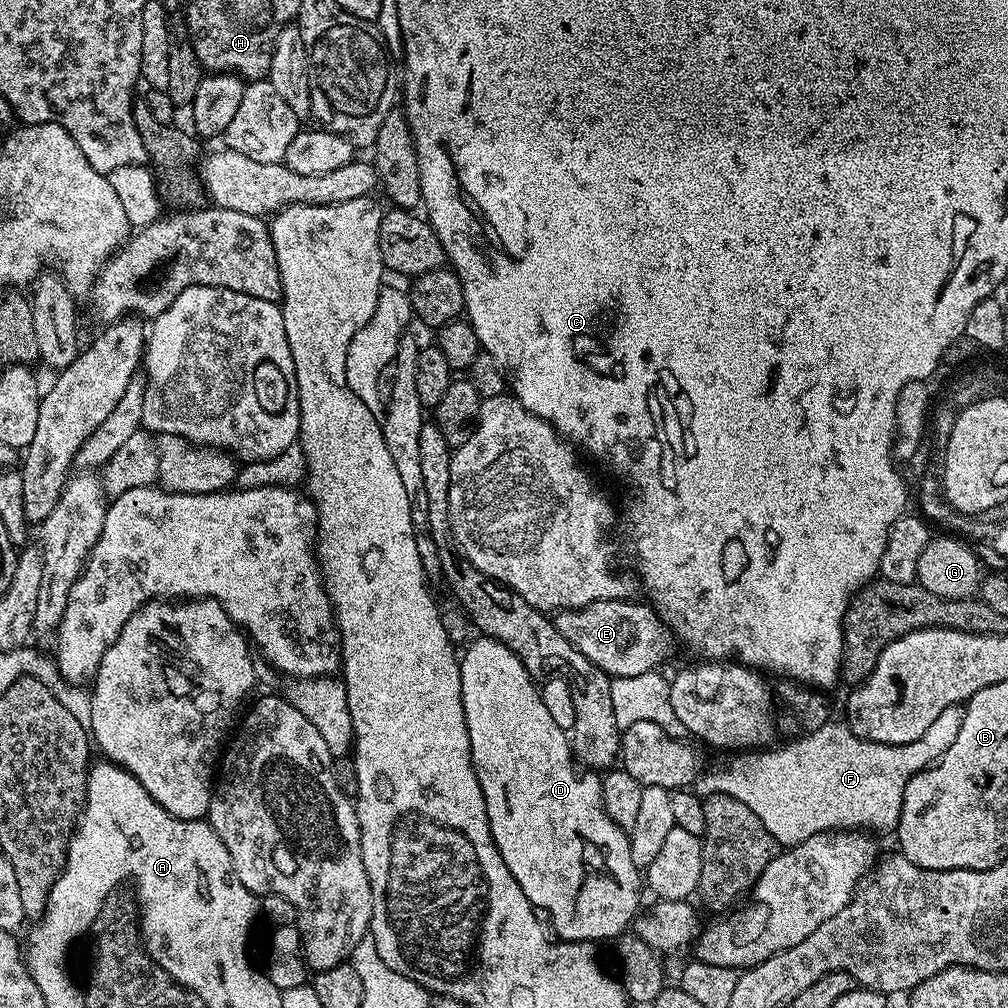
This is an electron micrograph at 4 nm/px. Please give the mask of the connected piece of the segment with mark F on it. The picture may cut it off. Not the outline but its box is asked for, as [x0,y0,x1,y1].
[705,704,964,846]

